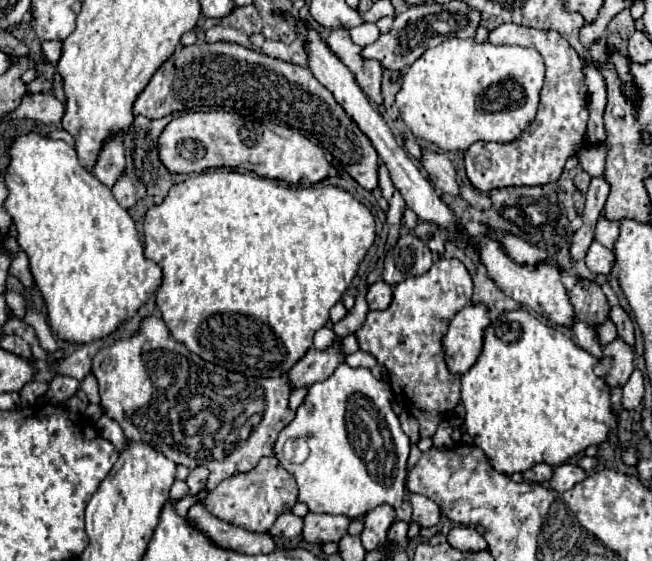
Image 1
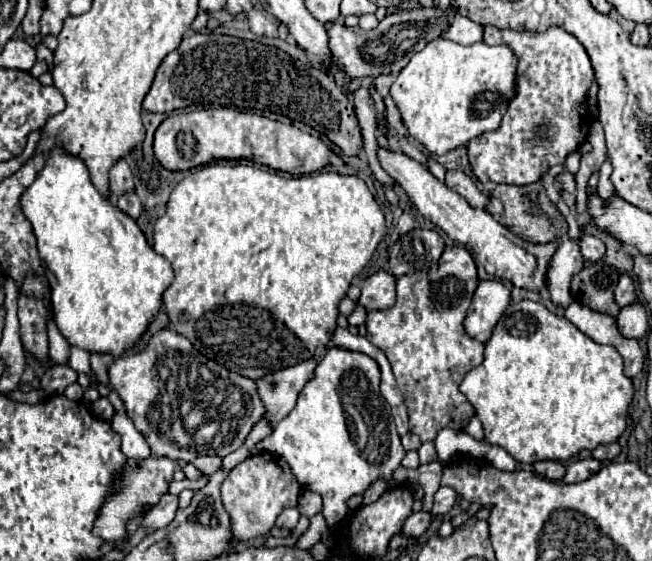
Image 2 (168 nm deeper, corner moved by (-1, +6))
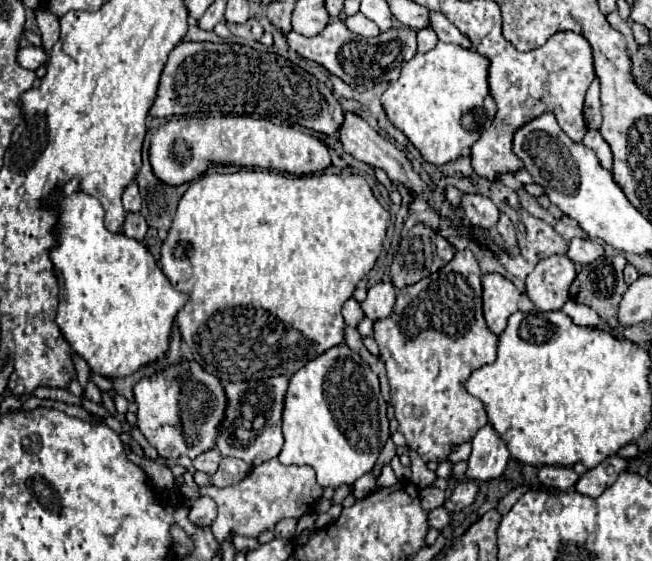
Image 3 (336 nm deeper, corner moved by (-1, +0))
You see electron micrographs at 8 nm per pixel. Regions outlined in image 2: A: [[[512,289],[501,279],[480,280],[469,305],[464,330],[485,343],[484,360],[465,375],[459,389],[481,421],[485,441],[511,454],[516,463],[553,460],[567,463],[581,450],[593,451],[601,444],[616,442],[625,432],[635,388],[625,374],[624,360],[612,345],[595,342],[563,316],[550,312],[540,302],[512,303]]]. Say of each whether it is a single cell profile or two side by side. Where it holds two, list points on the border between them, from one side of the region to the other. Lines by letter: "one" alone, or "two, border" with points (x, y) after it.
A: two, border (511, 302), (495, 322), (486, 343)

